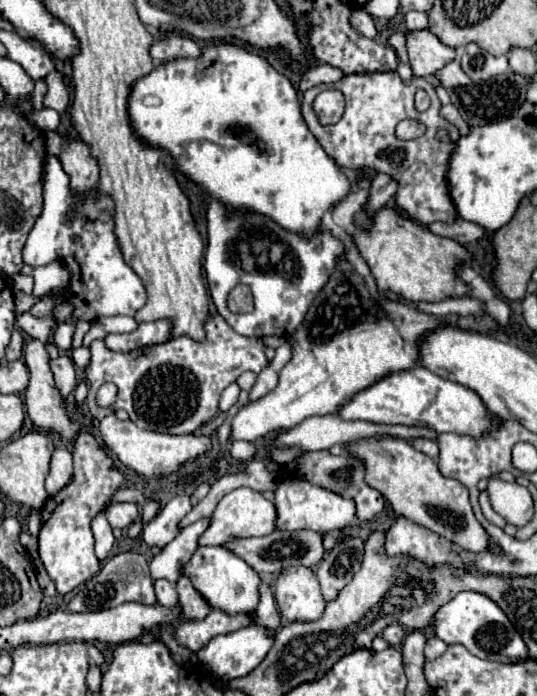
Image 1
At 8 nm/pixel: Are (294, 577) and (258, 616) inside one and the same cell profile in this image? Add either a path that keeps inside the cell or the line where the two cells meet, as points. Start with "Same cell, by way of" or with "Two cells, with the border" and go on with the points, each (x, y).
Two cells, with the border (273, 582), (272, 587), (276, 599), (276, 604), (279, 608), (281, 619), (283, 619), (284, 622)

